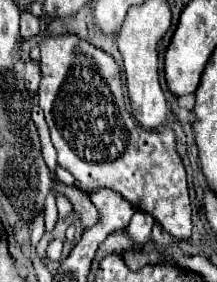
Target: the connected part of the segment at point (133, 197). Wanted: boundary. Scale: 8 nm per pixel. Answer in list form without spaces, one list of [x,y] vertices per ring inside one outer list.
[[[60,35],[50,37],[40,45],[40,71],[42,81],[38,89],[38,105],[46,115],[52,143],[58,153],[58,165],[74,175],[74,187],[84,191],[86,195],[98,189],[112,189],[118,195],[122,195],[134,209],[150,213],[166,233],[174,237],[190,235],[192,209],[188,199],[188,183],[182,159],[176,153],[174,133],[168,127],[162,127],[160,131],[144,131],[136,123],[136,119],[132,119],[128,111],[128,95],[122,89],[120,67],[116,65],[116,61],[108,53],[96,49],[92,43],[80,37]]]

